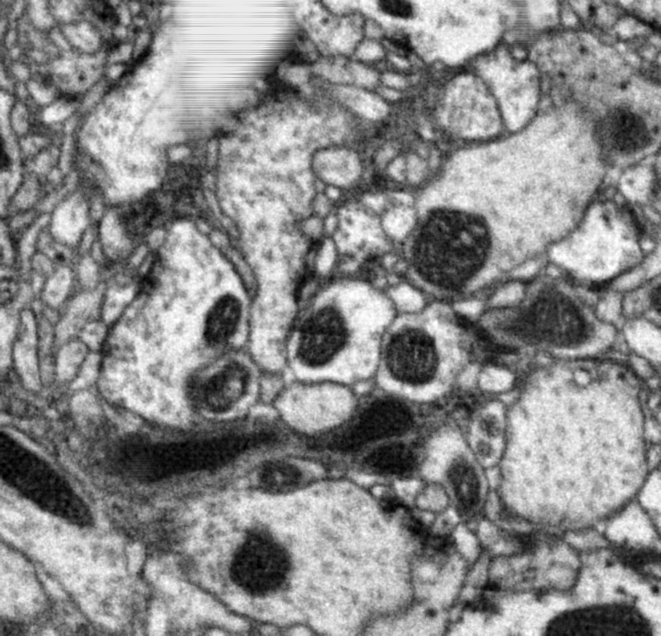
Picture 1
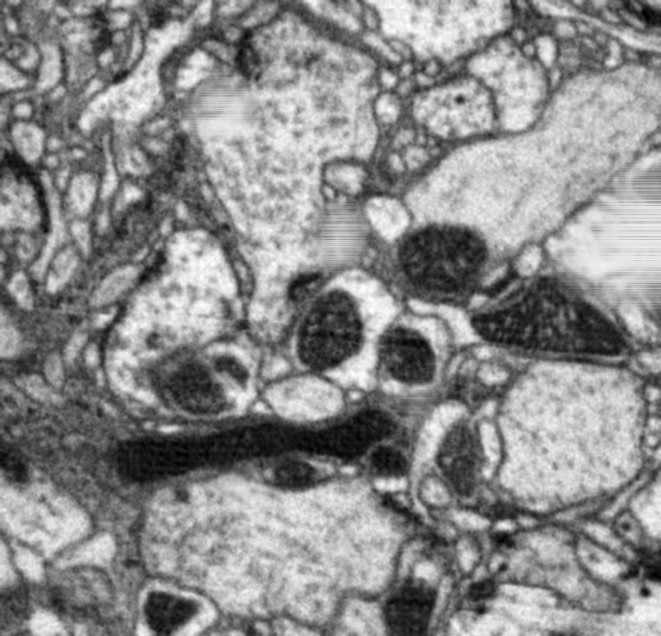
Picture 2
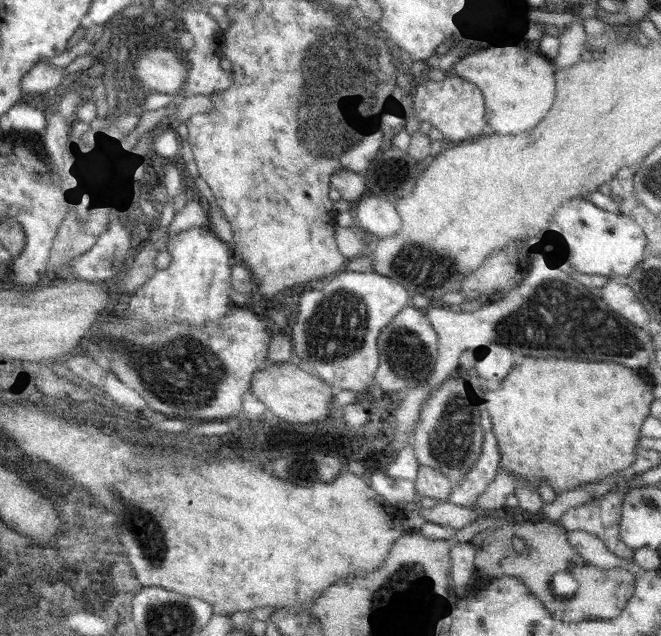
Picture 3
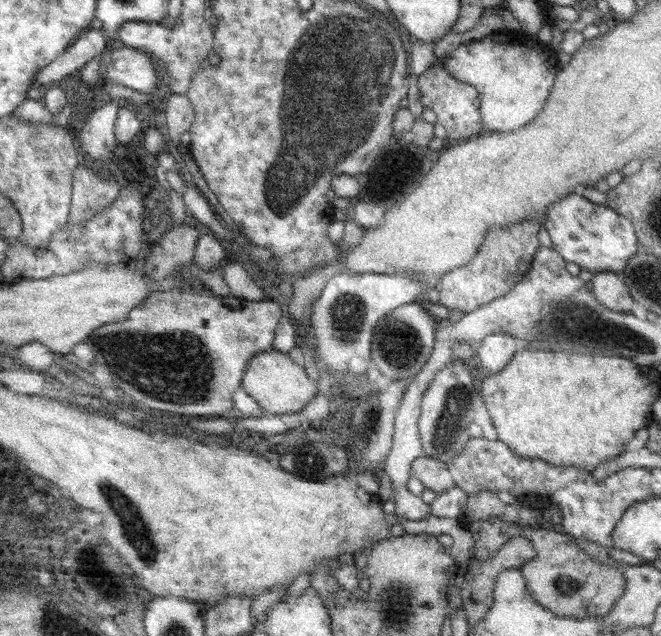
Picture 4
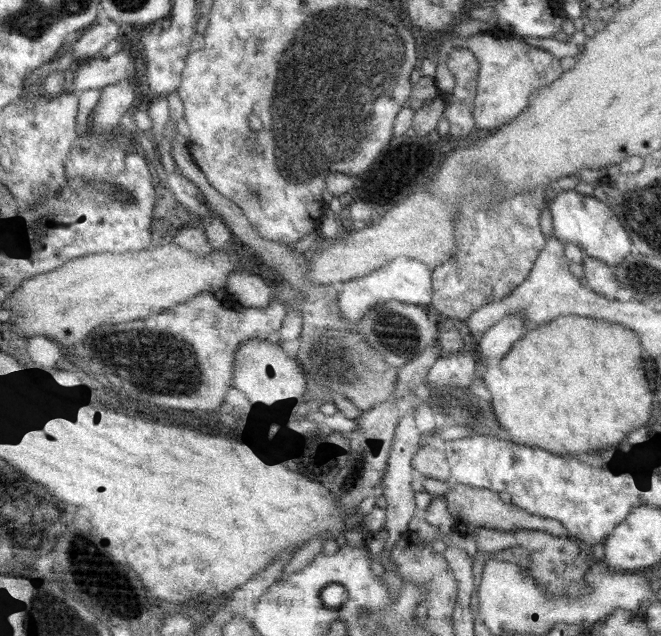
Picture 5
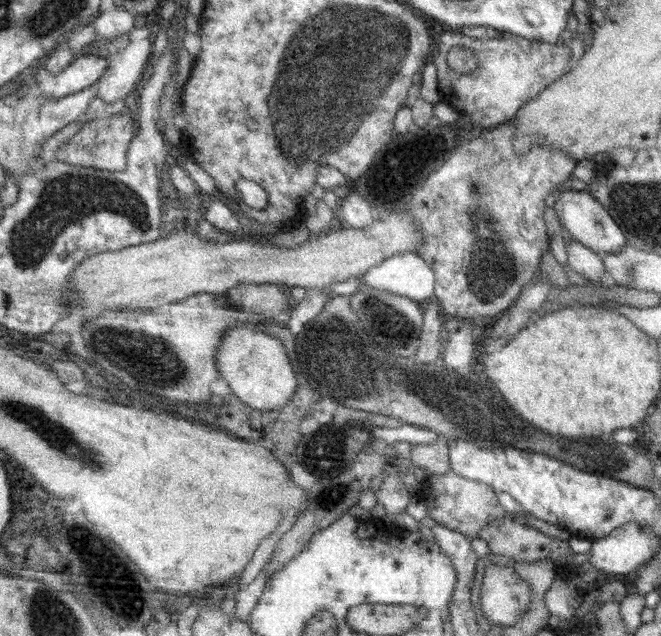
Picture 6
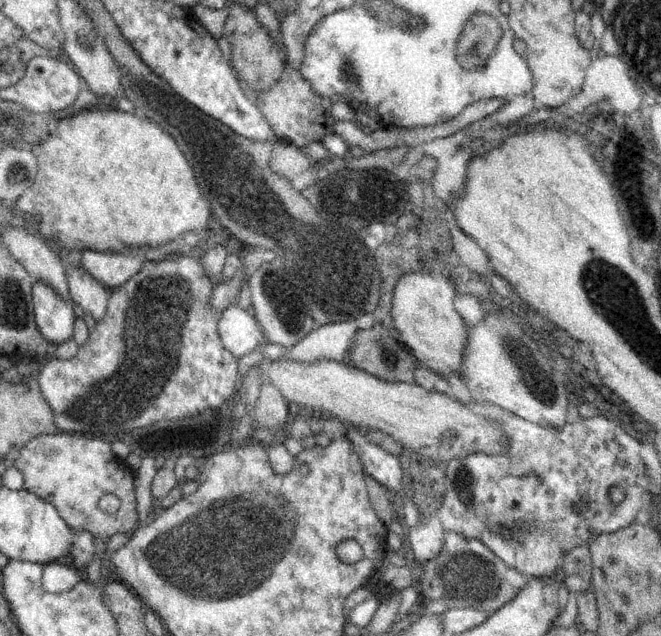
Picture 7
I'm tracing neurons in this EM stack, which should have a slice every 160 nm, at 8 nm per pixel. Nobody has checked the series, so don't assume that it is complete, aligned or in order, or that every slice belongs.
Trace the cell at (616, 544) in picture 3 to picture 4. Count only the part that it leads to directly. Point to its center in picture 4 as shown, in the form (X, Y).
(590, 509)

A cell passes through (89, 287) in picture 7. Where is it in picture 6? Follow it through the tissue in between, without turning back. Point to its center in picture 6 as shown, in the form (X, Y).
(583, 260)

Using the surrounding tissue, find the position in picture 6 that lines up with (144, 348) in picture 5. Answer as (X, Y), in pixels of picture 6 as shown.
(144, 348)

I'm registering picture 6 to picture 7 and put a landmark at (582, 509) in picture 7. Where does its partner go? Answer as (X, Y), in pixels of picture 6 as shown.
(24, 240)

